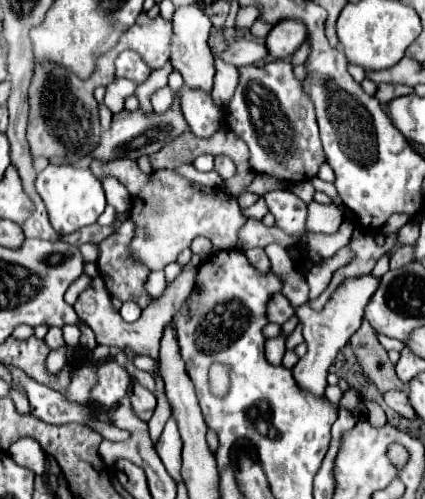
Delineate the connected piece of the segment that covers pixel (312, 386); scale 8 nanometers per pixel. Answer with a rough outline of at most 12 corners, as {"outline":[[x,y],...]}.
{"outline":[[344,281],[322,311],[296,309],[308,353],[292,369],[324,397],[328,367],[358,331],[378,281]]}

